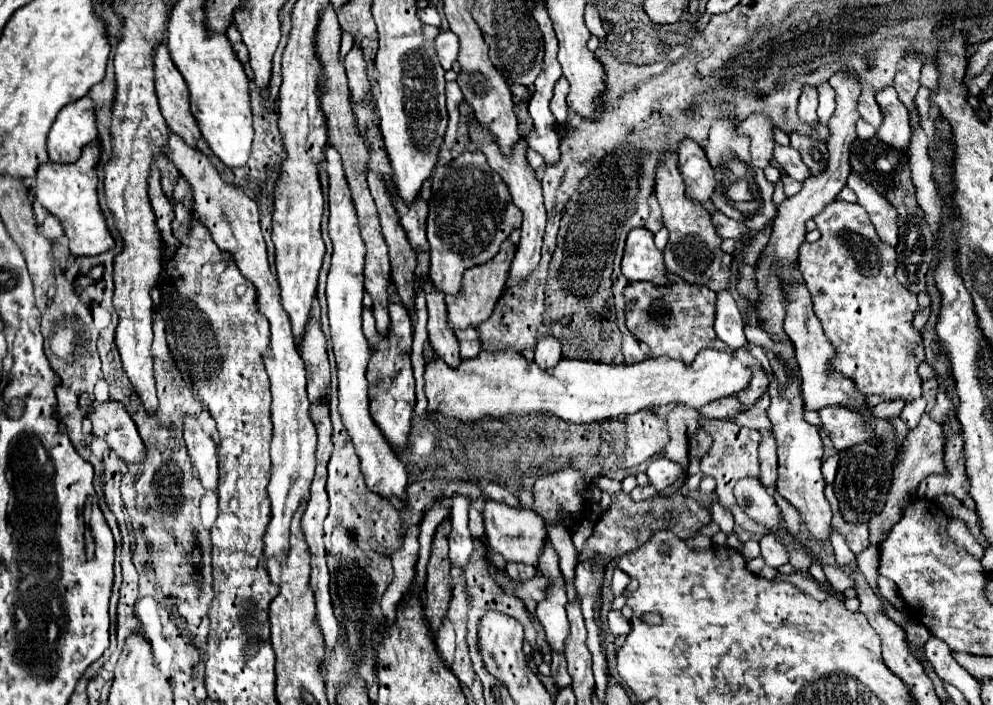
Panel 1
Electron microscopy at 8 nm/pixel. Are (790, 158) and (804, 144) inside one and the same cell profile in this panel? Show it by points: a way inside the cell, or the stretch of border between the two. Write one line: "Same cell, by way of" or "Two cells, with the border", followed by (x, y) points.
Two cells, with the border (790, 146), (800, 153), (804, 163), (809, 167), (809, 172), (812, 172), (812, 176)

